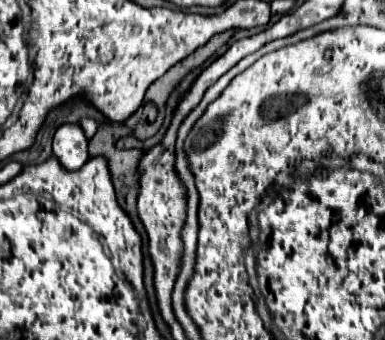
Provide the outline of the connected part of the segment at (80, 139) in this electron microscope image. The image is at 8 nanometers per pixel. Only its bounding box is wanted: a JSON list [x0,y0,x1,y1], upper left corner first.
[54,125,88,171]

